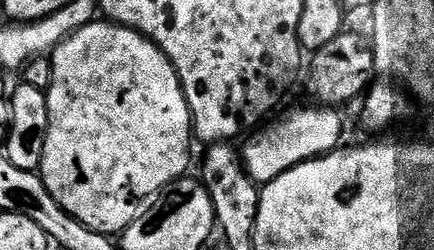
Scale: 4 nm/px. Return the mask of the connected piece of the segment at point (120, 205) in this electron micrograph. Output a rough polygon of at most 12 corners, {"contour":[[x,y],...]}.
{"contour":[[91,21],[50,54],[37,172],[122,234],[188,172],[193,122],[148,37]]}

